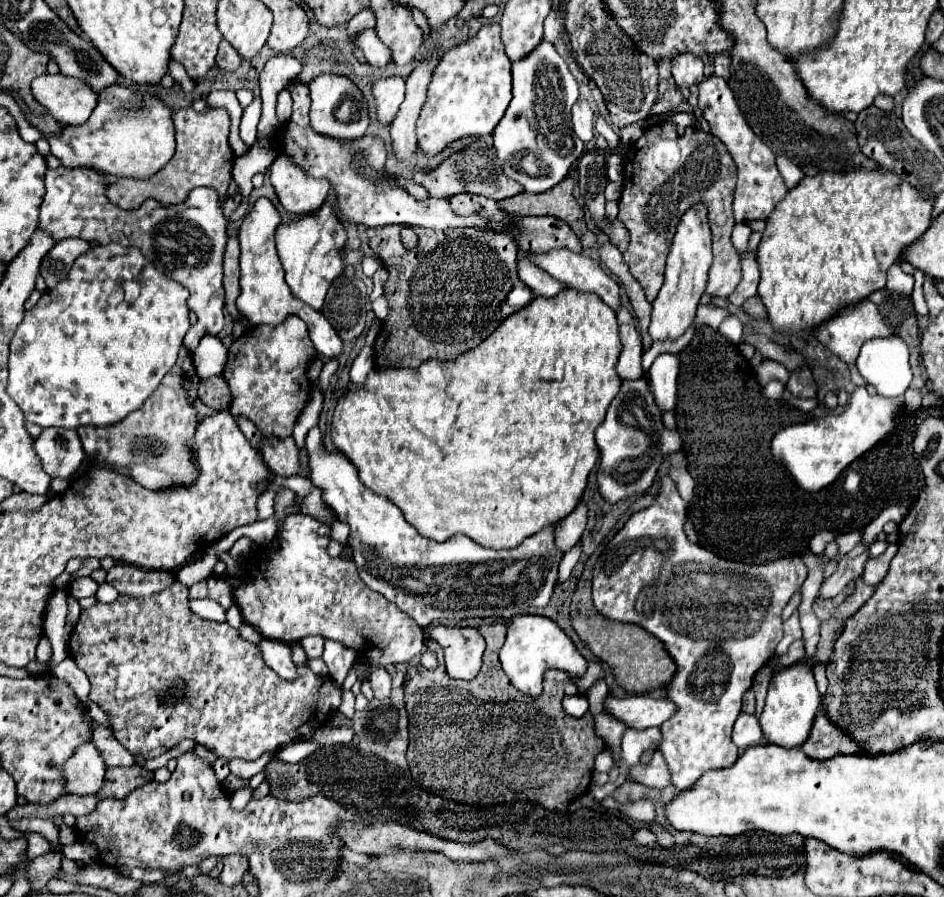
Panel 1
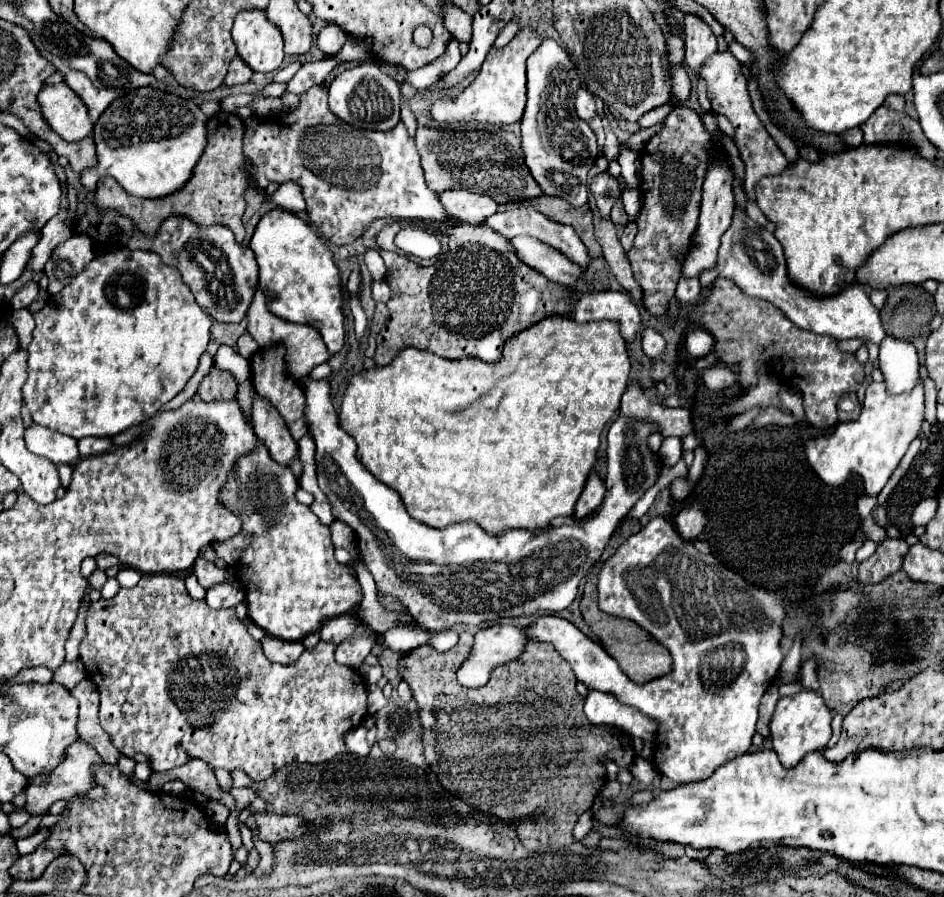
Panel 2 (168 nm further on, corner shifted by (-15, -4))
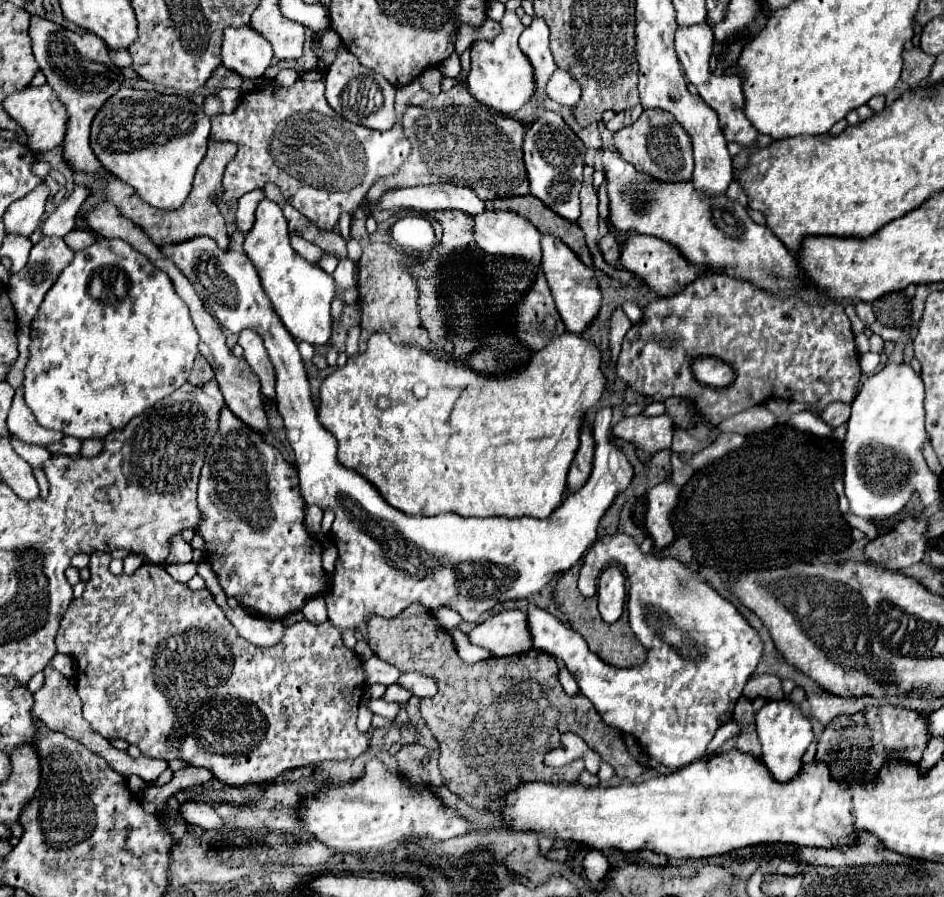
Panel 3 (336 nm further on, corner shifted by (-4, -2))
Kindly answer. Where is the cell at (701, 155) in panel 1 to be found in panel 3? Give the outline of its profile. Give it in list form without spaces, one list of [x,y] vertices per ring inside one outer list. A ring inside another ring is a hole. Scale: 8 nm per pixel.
[[[645,109],[633,125],[617,131],[613,135],[613,141],[615,141],[615,151],[619,151],[625,161],[629,161],[635,169],[653,175],[659,181],[691,179],[691,173],[693,173],[691,137],[675,121],[671,113],[663,113],[661,109]]]

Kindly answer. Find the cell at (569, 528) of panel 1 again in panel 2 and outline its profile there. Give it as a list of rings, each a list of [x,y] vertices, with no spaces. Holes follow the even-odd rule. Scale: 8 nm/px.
[[[596,471],[590,473],[590,479],[586,481],[586,487],[576,503],[576,513],[574,513],[574,519],[584,519],[592,513],[598,511],[598,507],[602,505],[602,499],[604,499],[604,493],[606,493],[606,487],[604,483],[600,481],[600,477],[596,475]]]

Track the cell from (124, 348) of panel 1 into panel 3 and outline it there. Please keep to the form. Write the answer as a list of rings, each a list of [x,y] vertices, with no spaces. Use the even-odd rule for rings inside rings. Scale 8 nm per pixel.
[[[97,239],[93,245],[89,245],[83,251],[75,253],[75,259],[61,271],[59,279],[55,281],[55,285],[49,289],[49,293],[45,295],[39,313],[31,325],[31,347],[29,347],[29,361],[25,367],[25,401],[29,405],[29,409],[33,411],[33,415],[37,417],[37,421],[53,431],[63,431],[65,435],[77,437],[77,439],[103,439],[105,435],[109,435],[111,431],[123,429],[135,415],[141,415],[145,409],[153,407],[159,399],[171,395],[175,389],[179,389],[193,367],[193,359],[197,355],[197,341],[199,335],[195,331],[195,325],[191,323],[189,317],[189,309],[187,305],[177,297],[171,279],[155,269],[139,251],[135,251],[129,243],[121,241],[121,239]]]

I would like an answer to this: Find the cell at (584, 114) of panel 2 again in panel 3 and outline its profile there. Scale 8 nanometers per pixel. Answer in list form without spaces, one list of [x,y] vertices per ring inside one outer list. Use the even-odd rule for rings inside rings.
[[[557,69],[553,73],[553,77],[549,79],[549,83],[545,87],[545,93],[549,99],[553,99],[561,105],[567,105],[567,107],[573,107],[581,97],[581,89],[579,89],[577,81],[565,69]]]

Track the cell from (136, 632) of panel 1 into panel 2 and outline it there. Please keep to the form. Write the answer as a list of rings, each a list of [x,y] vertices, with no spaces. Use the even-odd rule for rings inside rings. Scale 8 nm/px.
[[[144,575],[140,583],[132,589],[120,589],[114,599],[100,599],[90,605],[86,617],[86,637],[80,645],[80,661],[86,667],[88,677],[96,683],[100,693],[100,725],[112,737],[114,747],[126,755],[134,757],[136,753],[144,753],[150,757],[150,767],[154,771],[168,771],[172,767],[180,767],[186,761],[198,757],[210,763],[212,767],[222,767],[228,771],[242,769],[254,781],[268,779],[274,771],[288,763],[324,763],[338,753],[346,753],[344,735],[348,729],[356,727],[366,715],[366,681],[364,681],[364,709],[362,709],[362,677],[358,671],[350,667],[340,667],[334,661],[334,645],[320,641],[316,649],[304,651],[294,665],[278,665],[266,659],[260,641],[252,639],[246,625],[238,619],[234,609],[214,611],[206,605],[206,601],[194,601],[184,585],[184,579],[174,579],[172,575]]]

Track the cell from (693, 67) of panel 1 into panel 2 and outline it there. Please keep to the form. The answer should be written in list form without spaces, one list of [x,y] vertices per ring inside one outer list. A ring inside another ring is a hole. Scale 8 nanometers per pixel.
[[[686,15],[684,25],[686,25],[686,57],[684,57],[684,61],[686,61],[686,67],[694,75],[698,75],[700,67],[704,65],[704,59],[708,59],[708,55],[716,53],[716,37],[712,35],[706,21],[700,19],[698,15]]]

